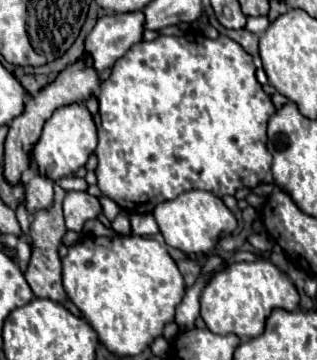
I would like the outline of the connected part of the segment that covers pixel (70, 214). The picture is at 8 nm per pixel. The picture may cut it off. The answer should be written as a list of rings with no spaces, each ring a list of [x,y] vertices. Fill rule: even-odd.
[[[67,192],[63,200],[63,212],[67,228],[79,234],[89,218],[97,218],[97,214],[101,214],[101,206],[99,200],[87,192]]]

